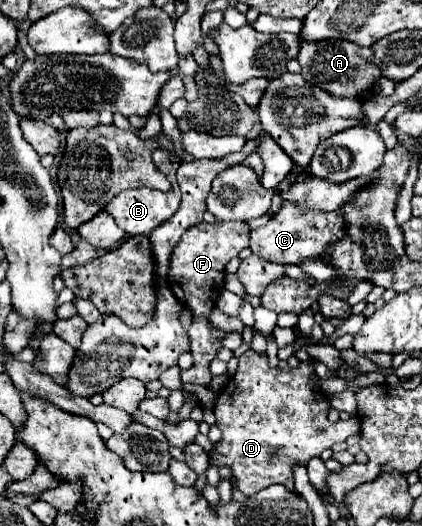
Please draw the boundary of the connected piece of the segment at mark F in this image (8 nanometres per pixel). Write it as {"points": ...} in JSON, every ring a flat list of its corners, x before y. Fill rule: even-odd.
{"points":[[216,222,216,224,198,224,194,230,188,230,176,248,172,250,170,256,170,270,168,270,168,284,172,294,178,298,180,304,184,304,192,312,194,328,188,330,190,340,192,340,192,356,194,356,194,366,190,370,182,370,182,382,194,382,208,386,212,380,210,372,210,362,216,358,218,350,222,350,222,340,228,332,210,328,210,312,216,306,216,300,220,292,224,290,224,266,238,256,240,250,248,248,248,224,246,222],[222,282,222,288,220,288]]}

